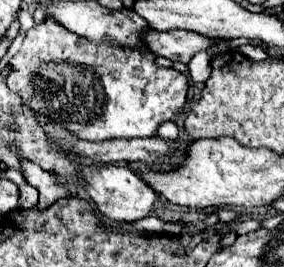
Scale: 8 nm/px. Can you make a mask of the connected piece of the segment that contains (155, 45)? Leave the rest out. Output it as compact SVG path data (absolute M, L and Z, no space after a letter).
M148 30L144 34L144 42L156 56L188 62L196 52L206 50L214 42L222 42L222 38L206 38L202 34L194 34L188 30L168 30L168 32Z

